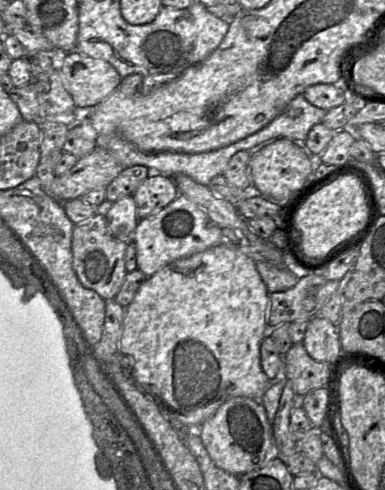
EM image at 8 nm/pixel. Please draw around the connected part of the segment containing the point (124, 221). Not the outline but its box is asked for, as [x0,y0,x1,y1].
[104,195,139,242]

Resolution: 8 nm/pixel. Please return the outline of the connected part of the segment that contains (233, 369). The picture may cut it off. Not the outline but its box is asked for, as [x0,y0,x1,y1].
[119,245,273,428]

